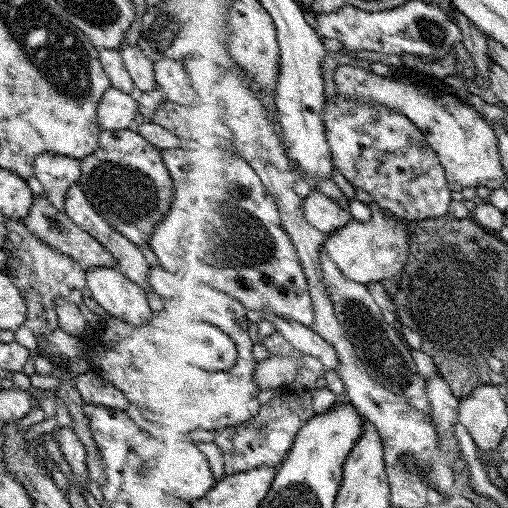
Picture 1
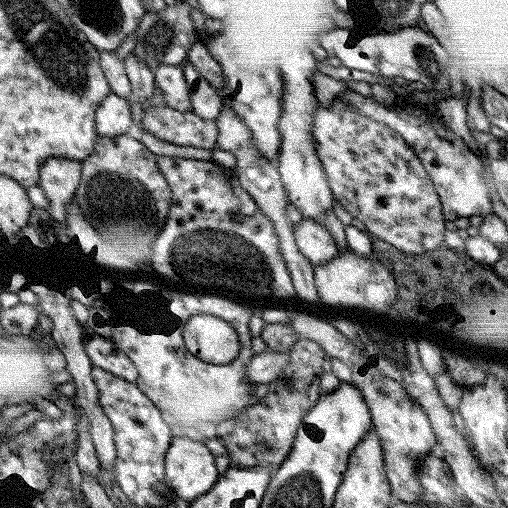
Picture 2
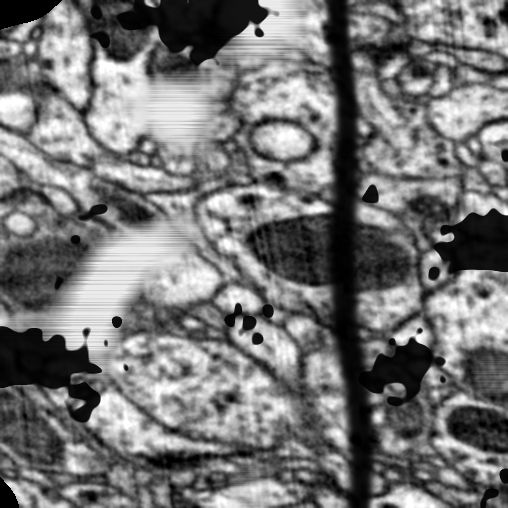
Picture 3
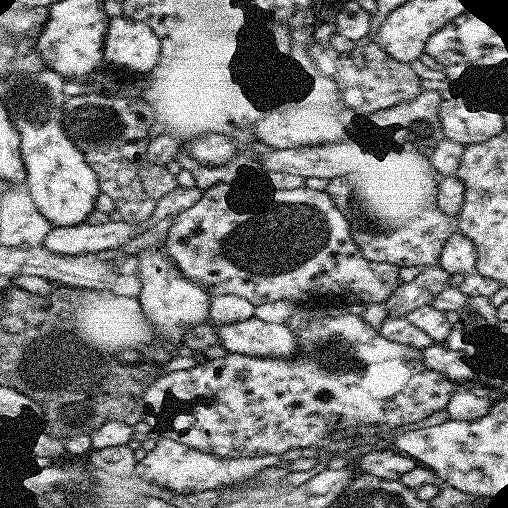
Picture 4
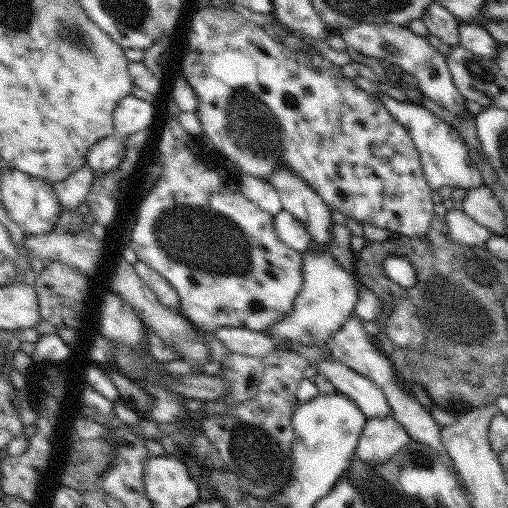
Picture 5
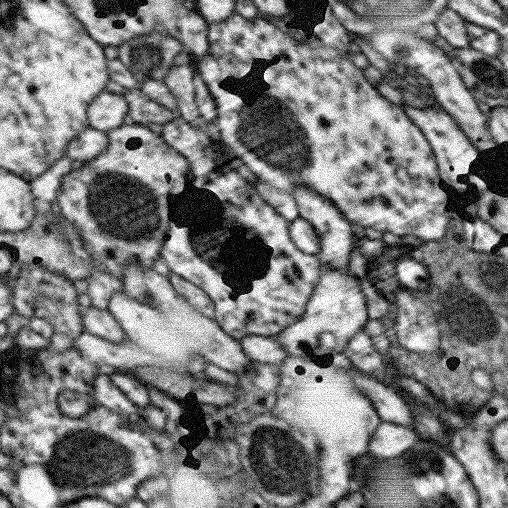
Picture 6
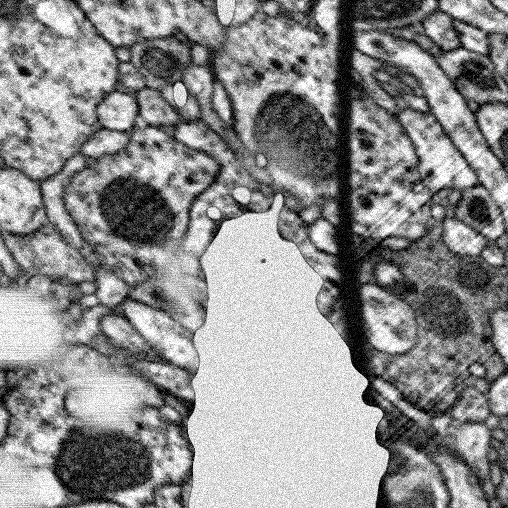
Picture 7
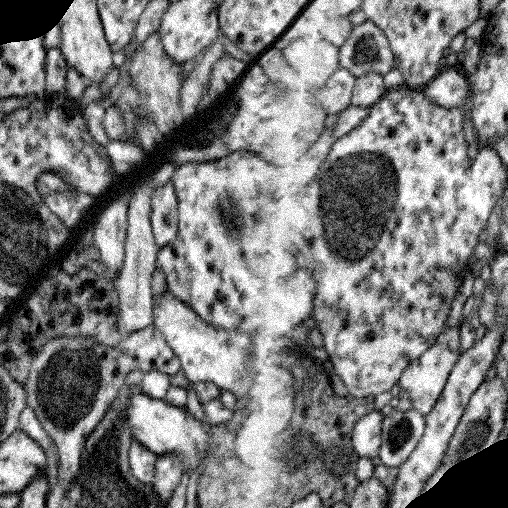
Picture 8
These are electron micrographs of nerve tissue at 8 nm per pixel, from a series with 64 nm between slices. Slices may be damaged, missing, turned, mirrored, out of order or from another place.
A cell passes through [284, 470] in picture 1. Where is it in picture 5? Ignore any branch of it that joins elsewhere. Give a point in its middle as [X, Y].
[327, 428]

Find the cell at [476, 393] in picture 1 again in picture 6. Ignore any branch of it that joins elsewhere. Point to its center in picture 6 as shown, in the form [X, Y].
[471, 446]

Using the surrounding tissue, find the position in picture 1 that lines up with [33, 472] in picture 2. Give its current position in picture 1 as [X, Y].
[27, 501]

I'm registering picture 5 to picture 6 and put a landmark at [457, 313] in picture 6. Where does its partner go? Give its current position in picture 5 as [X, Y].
[447, 310]

